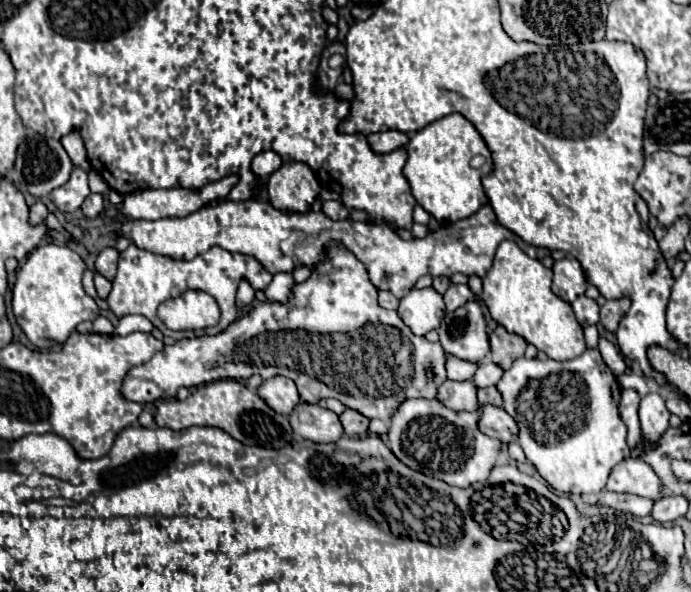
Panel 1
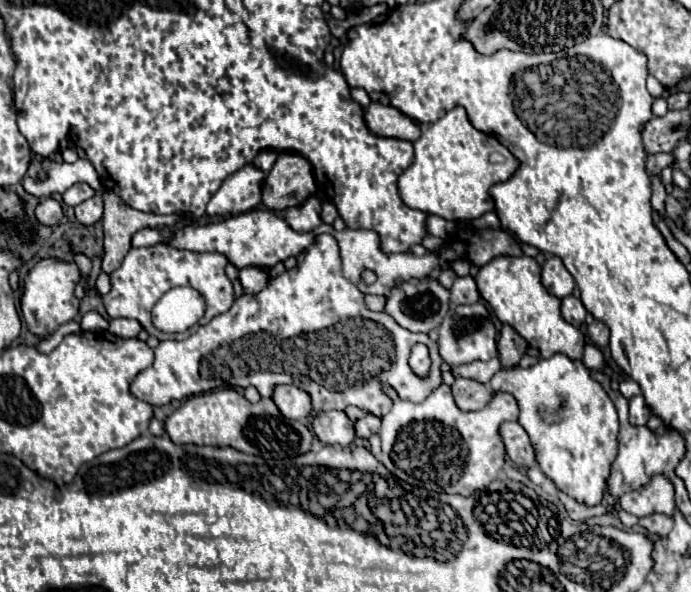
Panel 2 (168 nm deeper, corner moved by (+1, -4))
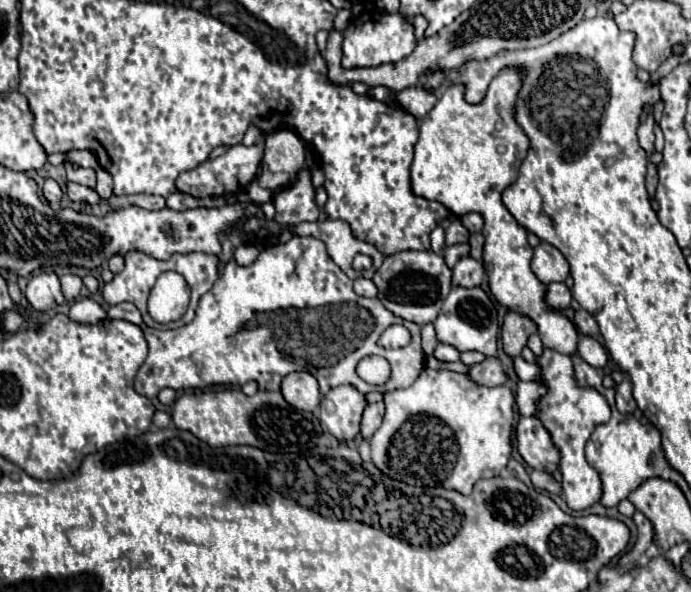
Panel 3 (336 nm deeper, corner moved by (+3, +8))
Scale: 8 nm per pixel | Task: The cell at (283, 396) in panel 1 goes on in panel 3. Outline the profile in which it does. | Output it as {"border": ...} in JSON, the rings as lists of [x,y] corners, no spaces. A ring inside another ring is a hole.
{"border":[[[291,372],[281,384],[281,392],[295,408],[313,412],[319,408],[319,384],[309,372]]]}

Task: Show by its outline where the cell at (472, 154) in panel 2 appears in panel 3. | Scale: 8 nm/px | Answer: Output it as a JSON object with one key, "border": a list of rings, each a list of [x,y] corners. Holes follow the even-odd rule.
{"border":[[[503,68],[491,80],[479,104],[465,102],[463,84],[451,84],[421,120],[411,164],[411,188],[417,196],[441,202],[457,216],[471,212],[483,216],[483,264],[493,296],[499,304],[529,316],[537,324],[545,348],[571,356],[577,350],[577,328],[561,312],[545,308],[545,300],[541,300],[545,284],[537,280],[529,266],[533,248],[527,244],[527,230],[517,224],[501,202],[501,192],[515,182],[529,150],[529,138],[515,122],[515,104],[523,80],[523,68]]]}

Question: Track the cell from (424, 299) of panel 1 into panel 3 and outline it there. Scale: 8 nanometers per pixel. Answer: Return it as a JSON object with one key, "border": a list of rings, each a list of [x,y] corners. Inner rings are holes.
{"border":[[[407,250],[385,256],[381,268],[373,276],[373,282],[379,290],[377,298],[389,312],[401,316],[403,320],[425,326],[439,316],[441,304],[451,290],[451,268],[445,264],[441,254],[431,250]]]}

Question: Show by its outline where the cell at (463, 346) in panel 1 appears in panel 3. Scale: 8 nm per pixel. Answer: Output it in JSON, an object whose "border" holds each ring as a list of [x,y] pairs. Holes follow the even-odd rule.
{"border":[[[453,286],[433,326],[437,332],[437,340],[457,348],[459,352],[479,350],[485,356],[497,356],[497,332],[499,332],[497,310],[491,298],[481,288]]]}

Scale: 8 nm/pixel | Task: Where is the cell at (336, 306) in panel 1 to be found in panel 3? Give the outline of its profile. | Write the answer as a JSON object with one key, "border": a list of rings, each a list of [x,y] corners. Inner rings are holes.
{"border":[[[293,236],[285,244],[275,244],[261,250],[249,266],[239,266],[235,260],[225,262],[213,288],[199,300],[193,322],[177,330],[153,330],[145,328],[145,340],[149,346],[147,360],[135,376],[135,390],[141,396],[155,398],[161,388],[205,388],[213,384],[245,384],[255,380],[259,390],[279,390],[281,380],[295,370],[305,370],[319,380],[321,394],[341,384],[353,384],[361,392],[391,392],[407,388],[425,368],[425,354],[421,350],[421,328],[399,316],[393,316],[377,298],[363,298],[353,292],[353,280],[329,258],[325,244],[313,236]],[[389,324],[403,324],[411,332],[407,348],[387,350],[377,346],[377,338]],[[377,354],[383,356],[391,366],[391,378],[383,386],[371,386],[363,382],[355,366],[361,358]]]}

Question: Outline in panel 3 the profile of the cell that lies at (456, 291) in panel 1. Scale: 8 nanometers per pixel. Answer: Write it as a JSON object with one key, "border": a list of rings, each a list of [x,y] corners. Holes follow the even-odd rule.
{"border":[[[465,256],[461,258],[455,268],[453,268],[453,284],[463,286],[463,288],[473,288],[479,286],[485,278],[485,268],[479,260]]]}

